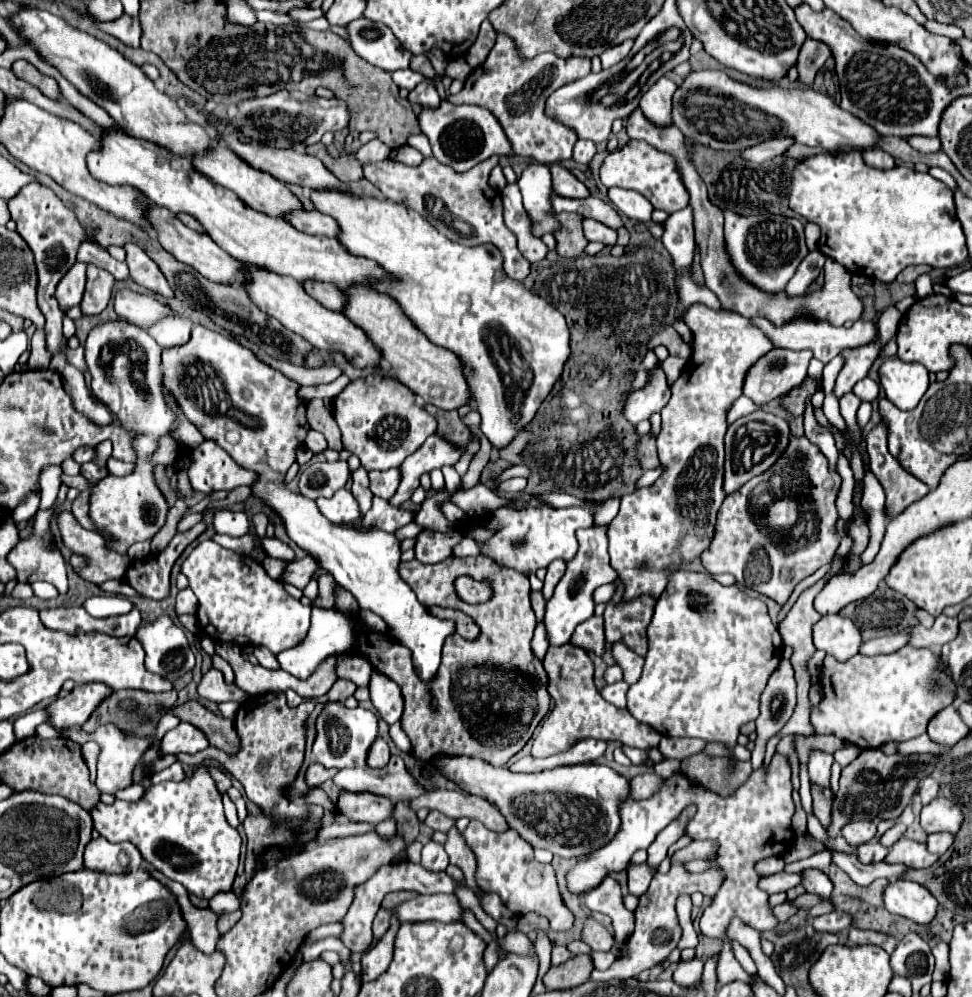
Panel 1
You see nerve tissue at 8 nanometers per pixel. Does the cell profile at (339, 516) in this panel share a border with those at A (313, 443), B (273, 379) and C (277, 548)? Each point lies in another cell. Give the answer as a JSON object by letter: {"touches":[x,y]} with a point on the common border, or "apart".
{"A":"apart","B":{"touches":[328,518]},"C":"apart"}

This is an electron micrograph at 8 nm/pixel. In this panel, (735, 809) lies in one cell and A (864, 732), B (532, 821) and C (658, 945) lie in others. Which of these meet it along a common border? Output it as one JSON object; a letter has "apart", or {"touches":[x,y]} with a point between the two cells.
{"A":"apart","B":{"touches":[615,833]},"C":{"touches":[708,841]}}

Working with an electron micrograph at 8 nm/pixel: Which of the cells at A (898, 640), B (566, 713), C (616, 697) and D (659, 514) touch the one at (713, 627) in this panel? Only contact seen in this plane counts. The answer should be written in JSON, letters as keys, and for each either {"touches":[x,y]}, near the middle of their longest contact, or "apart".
{"A":"apart","B":{"touches":[644,722]},"C":{"touches":[626,696]},"D":{"touches":[667,580]}}

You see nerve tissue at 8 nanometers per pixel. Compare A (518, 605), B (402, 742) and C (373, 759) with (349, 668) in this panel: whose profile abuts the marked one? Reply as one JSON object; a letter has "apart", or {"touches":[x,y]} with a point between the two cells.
{"A":{"touches":[366,660]},"B":"apart","C":"apart"}

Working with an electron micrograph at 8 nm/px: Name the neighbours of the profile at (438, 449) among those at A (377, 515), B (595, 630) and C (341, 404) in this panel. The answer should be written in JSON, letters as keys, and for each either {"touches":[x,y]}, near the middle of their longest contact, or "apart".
{"A":{"touches":[395,503]},"B":"apart","C":{"touches":[418,448]}}

